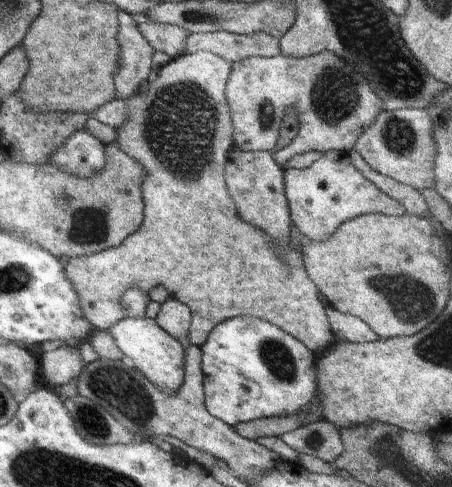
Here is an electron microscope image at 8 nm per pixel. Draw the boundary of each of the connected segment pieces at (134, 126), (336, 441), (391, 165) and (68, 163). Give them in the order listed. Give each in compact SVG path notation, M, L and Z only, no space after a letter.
M198 51L172 59L162 66L156 80L149 82L143 94L138 90L125 99L127 118L115 129L115 142L145 170L141 180L143 223L117 247L69 258L65 271L79 294L85 317L95 329L109 329L127 316L123 296L129 289L141 290L149 296L153 288L164 287L169 298L184 303L193 314L188 333L192 345L203 345L210 331L225 320L255 316L275 324L319 356L337 340L316 295L318 288L310 280L303 263L302 234L291 232L287 251L281 259L273 251L271 236L239 217L227 189L225 164L228 153L235 147L232 114L225 97L230 73L231 64L227 60L211 52Z
M326 420L306 423L280 438L292 450L305 456L319 458L331 465L343 451L339 429Z
M394 109L382 112L355 138L353 149L380 174L413 186L416 190L435 189L434 163L436 143L433 120L426 110Z
M76 131L51 156L50 163L64 169L67 173L87 177L90 173L104 168L104 147L88 131Z

